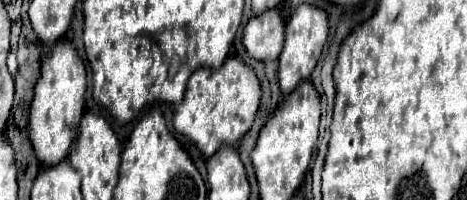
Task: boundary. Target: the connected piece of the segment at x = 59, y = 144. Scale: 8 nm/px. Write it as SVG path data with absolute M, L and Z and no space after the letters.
M63 41L59 43L59 47L55 47L55 51L51 51L51 55L45 55L41 61L41 77L35 85L27 123L31 145L43 167L55 167L69 155L83 111L85 111L85 67L73 45L69 41Z

